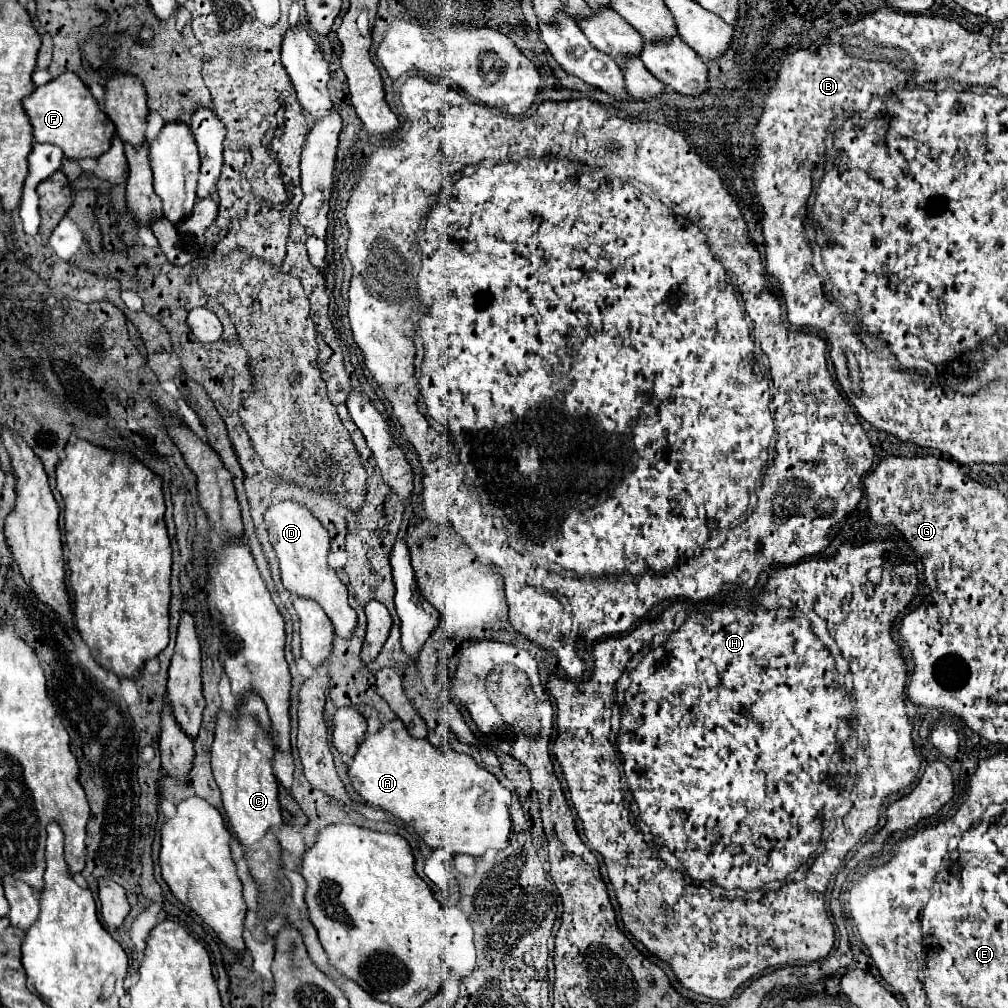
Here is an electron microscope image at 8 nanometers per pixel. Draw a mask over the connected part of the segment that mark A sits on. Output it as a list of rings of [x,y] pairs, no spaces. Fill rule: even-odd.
[[[393,718],[387,726],[379,728],[375,734],[367,732],[363,742],[357,746],[357,754],[349,764],[349,780],[355,792],[369,804],[389,810],[393,816],[411,824],[417,834],[431,848],[447,848],[453,854],[465,852],[471,856],[483,856],[485,850],[503,850],[511,836],[509,804],[511,792],[499,784],[499,780],[481,768],[471,756],[457,754],[451,748],[439,752],[425,738],[413,738],[401,720]]]

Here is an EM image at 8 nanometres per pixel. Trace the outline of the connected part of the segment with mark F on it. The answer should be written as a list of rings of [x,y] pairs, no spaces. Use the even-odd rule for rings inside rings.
[[[65,72],[59,78],[37,86],[23,100],[23,110],[29,116],[35,140],[41,144],[49,142],[59,146],[69,160],[99,158],[103,152],[109,150],[111,136],[115,134],[115,126],[99,110],[89,88],[73,72]]]

